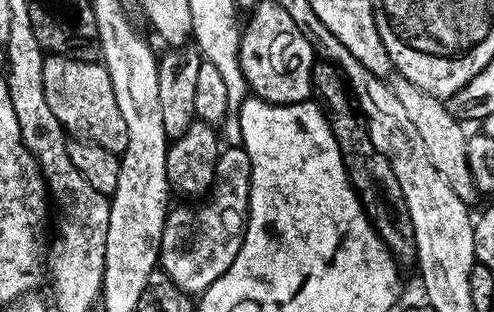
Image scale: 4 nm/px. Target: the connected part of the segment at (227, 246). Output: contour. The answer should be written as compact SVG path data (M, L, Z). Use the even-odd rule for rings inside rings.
M237 144L222 149L217 155L217 177L213 180L213 189L207 198L209 203L197 214L198 224L209 230L209 246L201 247L197 242L189 242L177 250L177 230L173 224L166 225L161 241L159 266L186 294L201 295L211 283L219 280L223 272L227 272L227 268L231 268L233 256L245 237L250 180L251 160L247 152ZM192 270L193 274L189 274Z

